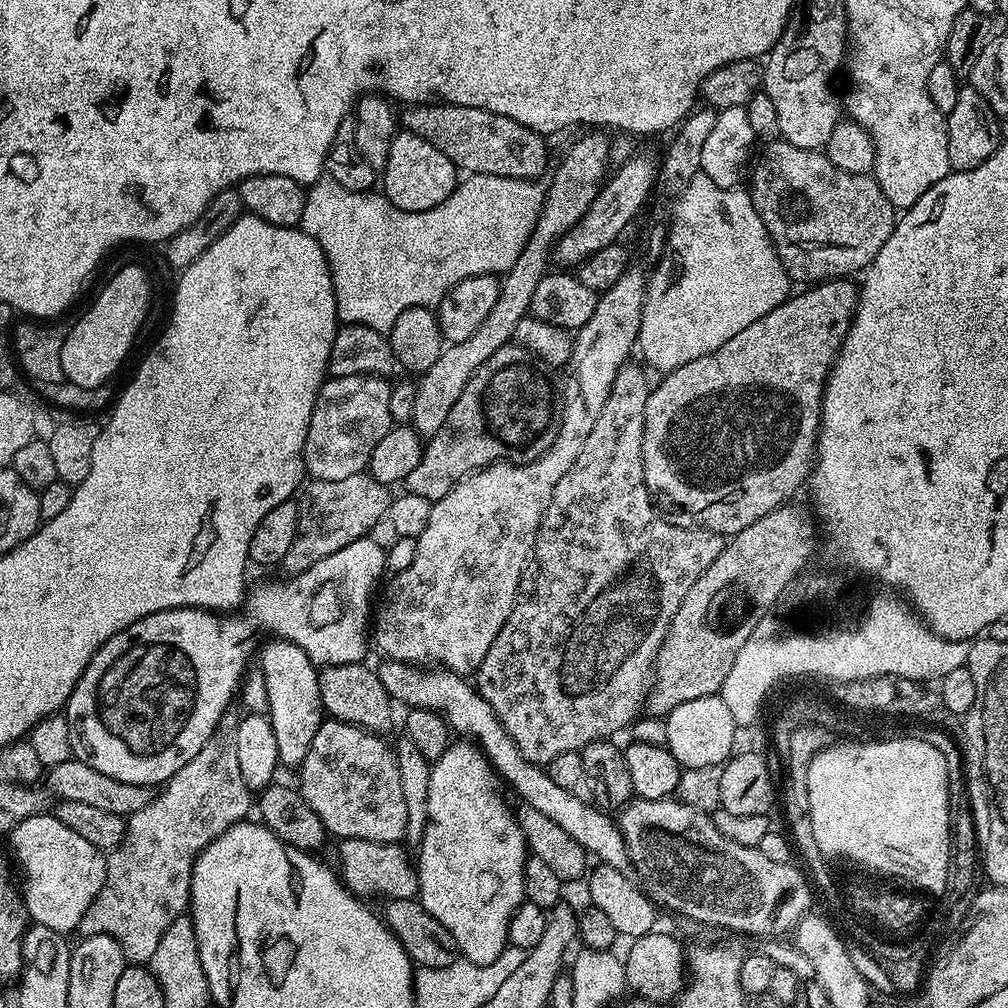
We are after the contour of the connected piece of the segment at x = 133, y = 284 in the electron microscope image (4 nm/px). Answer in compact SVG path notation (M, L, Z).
M136 264L120 268L108 280L108 285L96 296L96 301L81 314L62 342L62 370L67 383L93 388L108 384L111 376L124 364L144 319L152 304L152 284L148 272Z

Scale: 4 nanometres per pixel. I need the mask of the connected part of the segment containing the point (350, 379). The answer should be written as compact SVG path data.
M332 376L320 387L304 447L304 471L312 480L338 482L338 478L361 475L368 459L393 427L390 414L392 384L374 376Z

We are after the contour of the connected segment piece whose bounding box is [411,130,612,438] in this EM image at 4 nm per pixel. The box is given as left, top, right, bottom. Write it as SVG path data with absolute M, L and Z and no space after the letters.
M592 130L589 136L584 136L568 148L568 153L560 160L560 165L551 173L552 181L547 181L544 194L544 205L538 214L538 222L532 228L532 234L522 254L518 254L518 262L503 273L500 280L498 302L494 302L490 314L486 314L486 322L466 338L466 342L448 344L438 354L438 362L430 366L419 377L414 398L414 414L411 427L420 433L421 437L430 438L442 430L442 422L446 422L450 410L454 410L454 402L466 390L466 382L474 378L474 374L501 346L512 340L515 328L522 318L529 315L534 290L538 290L538 282L549 271L552 248L569 232L586 210L590 210L590 202L600 193L604 181L609 175L608 155L612 148L603 131Z

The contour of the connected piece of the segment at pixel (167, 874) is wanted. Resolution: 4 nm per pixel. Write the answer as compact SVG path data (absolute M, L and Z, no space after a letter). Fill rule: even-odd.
M232 710L225 712L206 746L202 746L202 750L198 750L198 754L194 754L194 758L190 758L190 762L186 762L178 774L170 777L150 806L127 817L124 840L107 853L104 885L102 890L98 890L94 902L90 902L90 910L86 910L79 931L84 936L106 934L114 938L114 942L122 946L122 954L129 965L144 966L154 958L154 950L158 950L158 942L162 942L166 926L189 911L192 867L201 850L210 846L210 842L217 840L225 830L241 823L247 817L244 815L248 807L251 804L253 807L253 793L246 786L238 763L238 726L241 717L234 713Z

